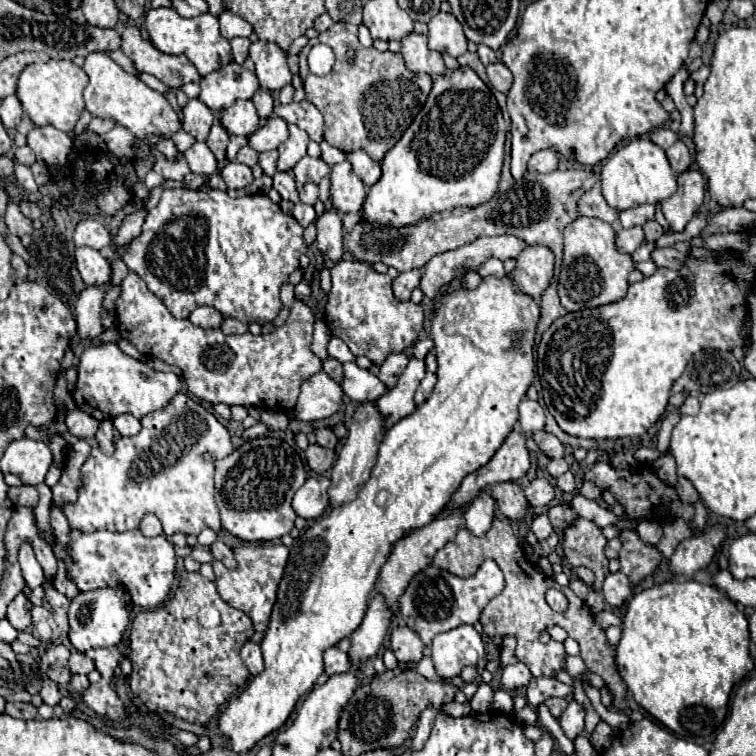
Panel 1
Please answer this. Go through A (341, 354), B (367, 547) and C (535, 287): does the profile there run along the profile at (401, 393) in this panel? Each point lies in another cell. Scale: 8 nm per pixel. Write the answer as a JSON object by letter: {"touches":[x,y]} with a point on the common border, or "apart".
{"A":"apart","B":{"touches":[401,418]},"C":"apart"}

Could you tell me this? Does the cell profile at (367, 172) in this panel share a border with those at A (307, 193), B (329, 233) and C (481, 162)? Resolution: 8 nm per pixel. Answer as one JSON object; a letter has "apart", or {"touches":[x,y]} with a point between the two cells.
{"A":"apart","B":"apart","C":{"touches":[379,178]}}

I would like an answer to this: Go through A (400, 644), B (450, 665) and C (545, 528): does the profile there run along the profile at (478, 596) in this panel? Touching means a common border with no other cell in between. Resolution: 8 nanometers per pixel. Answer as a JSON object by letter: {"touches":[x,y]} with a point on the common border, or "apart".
{"A":{"touches":[415,631]},"B":{"touches":[450,629]},"C":"apart"}

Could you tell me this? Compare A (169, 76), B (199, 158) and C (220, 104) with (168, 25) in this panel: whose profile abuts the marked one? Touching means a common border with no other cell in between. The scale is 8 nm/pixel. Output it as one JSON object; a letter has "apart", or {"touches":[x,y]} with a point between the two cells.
{"A":{"touches":[176,54]},"B":"apart","C":{"touches":[217,69]}}

